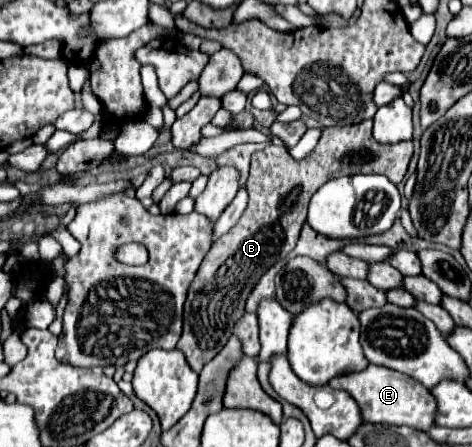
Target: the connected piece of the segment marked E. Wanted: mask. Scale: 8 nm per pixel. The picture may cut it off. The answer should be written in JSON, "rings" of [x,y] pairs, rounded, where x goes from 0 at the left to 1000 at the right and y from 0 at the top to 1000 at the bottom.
{"rings":[[[782,817],[782,826],[773,826],[769,834],[748,834],[706,848],[701,866],[735,875],[756,897],[769,937],[782,946],[862,951],[883,964],[909,964],[922,951],[922,928],[926,928],[922,888],[909,879],[909,870],[892,866],[892,857],[867,848],[845,830],[803,817]]]}

